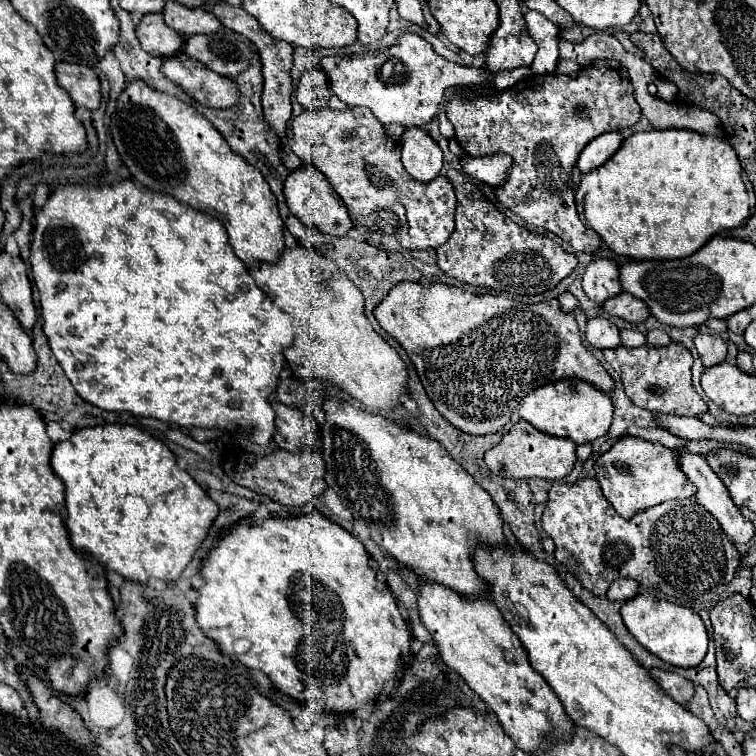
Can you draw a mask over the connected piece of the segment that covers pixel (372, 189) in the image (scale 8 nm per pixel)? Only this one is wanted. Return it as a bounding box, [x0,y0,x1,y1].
[292,108,456,250]

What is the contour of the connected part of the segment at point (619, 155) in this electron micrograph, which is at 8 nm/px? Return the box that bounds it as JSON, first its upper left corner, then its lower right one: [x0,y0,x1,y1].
[576,130,750,260]

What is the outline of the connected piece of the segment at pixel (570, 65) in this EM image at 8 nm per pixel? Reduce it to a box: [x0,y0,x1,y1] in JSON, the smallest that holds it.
[556,58,582,76]

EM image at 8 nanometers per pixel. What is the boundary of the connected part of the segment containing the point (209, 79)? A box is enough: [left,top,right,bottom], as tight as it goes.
[164,52,240,108]

